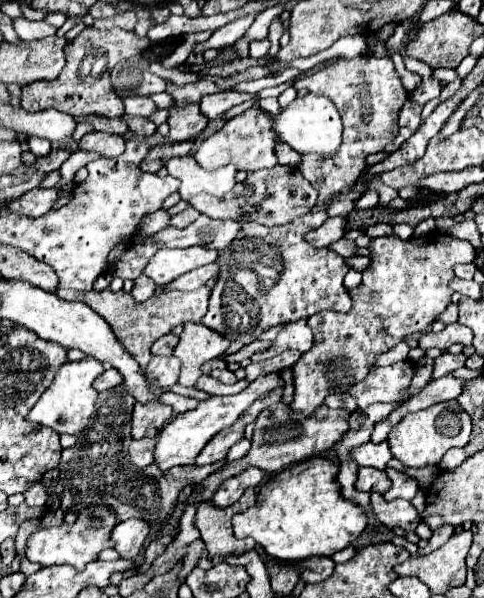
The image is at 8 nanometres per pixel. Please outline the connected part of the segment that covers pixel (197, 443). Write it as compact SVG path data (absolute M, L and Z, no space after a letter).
M269 373L269 375L261 375L259 379L251 381L241 393L237 395L229 395L229 397L211 397L207 401L201 401L195 411L185 411L179 413L171 423L167 423L161 433L157 435L157 443L155 443L155 463L161 467L161 471L167 471L175 465L195 465L195 459L199 455L199 451L205 447L205 443L217 435L221 429L227 429L255 399L259 399L261 395L269 393L271 389L283 385L283 379L279 377L279 373Z

